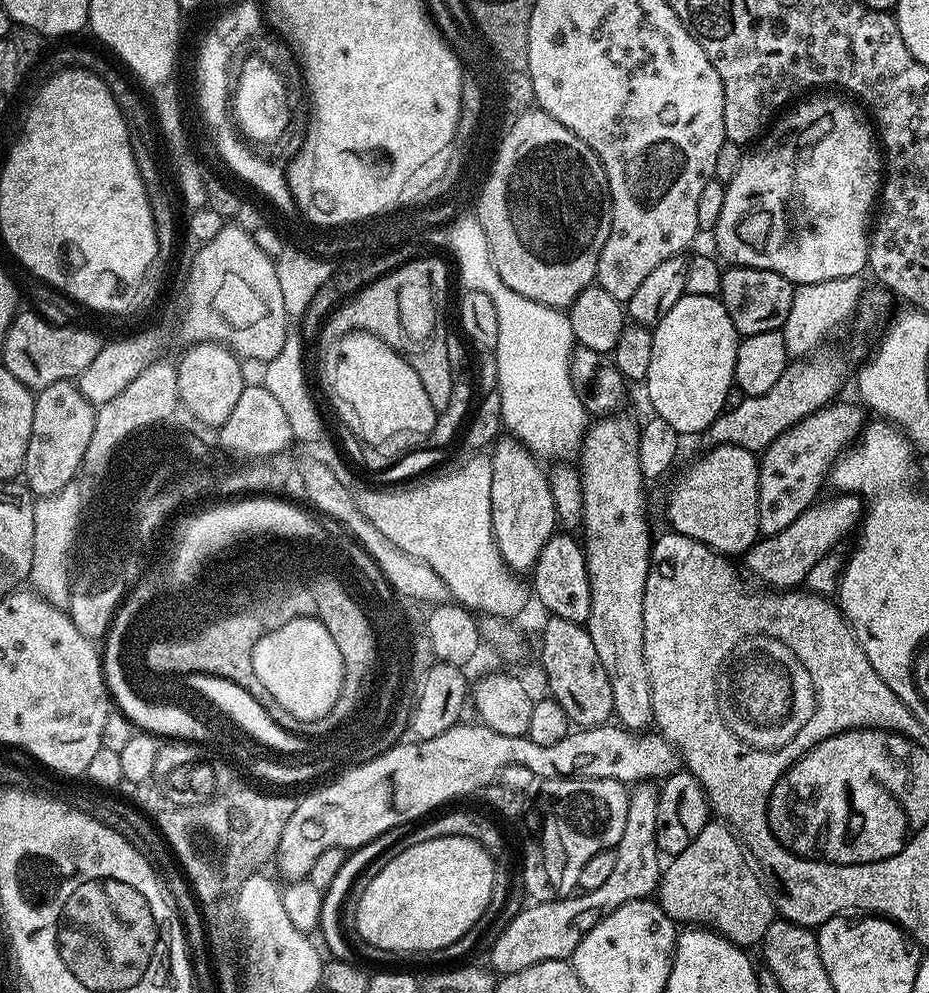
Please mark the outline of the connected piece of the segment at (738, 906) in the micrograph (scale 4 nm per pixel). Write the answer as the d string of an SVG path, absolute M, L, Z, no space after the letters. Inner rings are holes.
M709 822L702 834L712 836L712 844L708 844L708 840L700 844L700 840L694 838L696 848L686 846L682 854L667 861L658 889L660 909L681 925L711 928L741 946L759 945L774 919L771 895L766 888L764 892L757 869L750 863L743 843L729 825ZM692 852L696 852L696 856L692 856Z

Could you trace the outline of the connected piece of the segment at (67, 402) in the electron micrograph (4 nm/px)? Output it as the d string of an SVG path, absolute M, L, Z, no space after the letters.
M63 380L37 391L22 473L25 484L35 497L54 495L77 477L76 472L78 474L83 465L95 421L95 405L81 394L77 383Z

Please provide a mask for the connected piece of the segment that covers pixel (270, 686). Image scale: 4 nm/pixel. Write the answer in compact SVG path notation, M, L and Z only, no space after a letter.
M315 615L296 616L281 629L267 633L252 651L256 672L264 680L266 693L282 708L292 708L296 716L304 716L304 726L326 718L342 694L343 658L326 626Z

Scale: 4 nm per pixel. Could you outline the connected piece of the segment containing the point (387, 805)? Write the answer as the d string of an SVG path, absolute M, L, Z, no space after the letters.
M457 722L450 726L438 738L429 740L416 740L407 744L401 742L378 754L365 764L345 767L336 777L333 784L312 792L309 796L299 797L296 800L294 814L290 814L290 822L286 822L286 830L282 830L280 848L274 857L277 864L289 877L289 881L295 882L305 879L310 874L310 866L326 850L331 848L343 848L355 850L369 843L379 836L388 836L391 828L399 824L411 825L421 818L427 817L431 808L443 809L447 800L455 796L468 796L471 792L479 793L499 777L506 766L517 764L526 766L530 774L534 774L541 781L562 780L565 778L610 778L617 780L619 784L632 786L641 781L663 780L678 772L682 766L682 758L676 748L664 736L658 732L643 732L638 735L629 734L619 726L601 726L599 728L580 728L569 731L562 742L553 742L551 746L538 746L529 736L511 736L510 734L498 734L498 730L488 728L485 724L473 722L464 724Z

